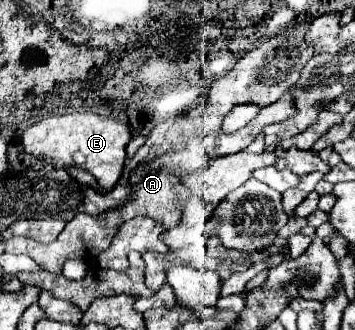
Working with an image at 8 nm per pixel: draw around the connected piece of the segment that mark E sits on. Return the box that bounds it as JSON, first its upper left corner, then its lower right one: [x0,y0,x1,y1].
[21,113,131,193]

